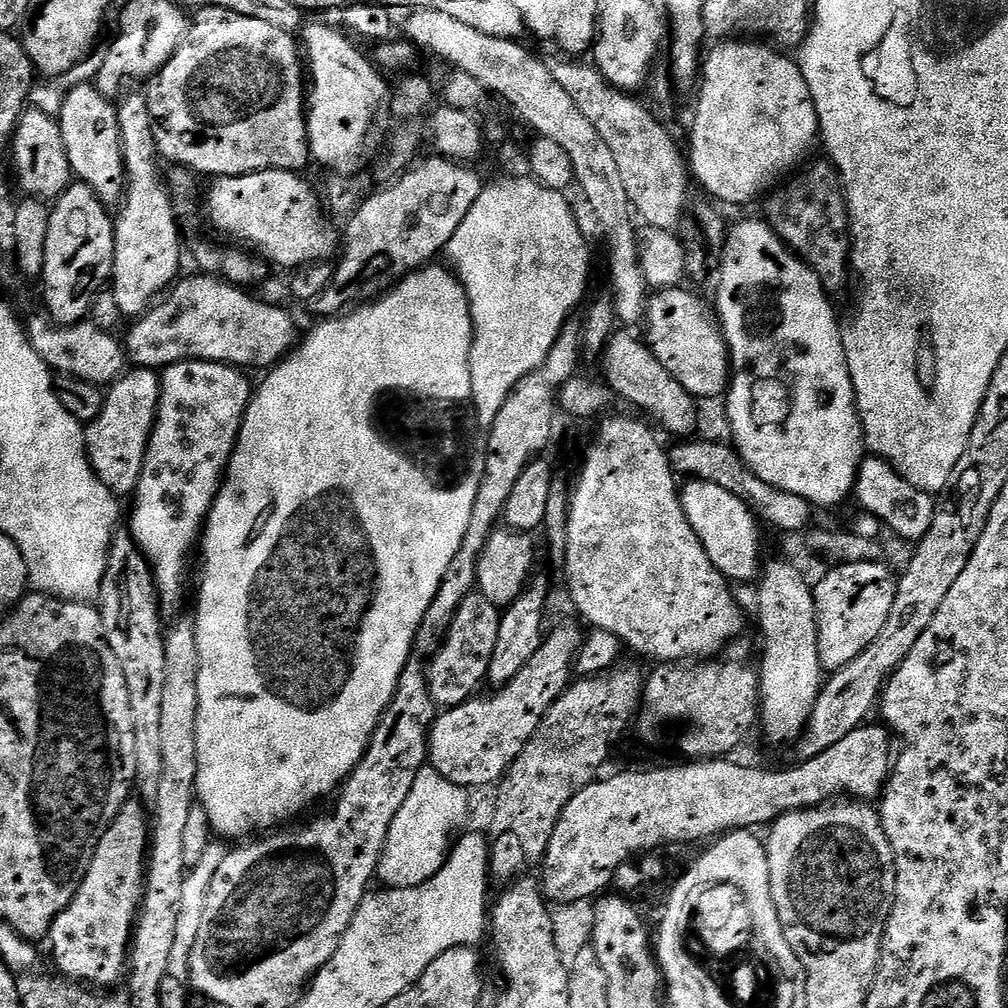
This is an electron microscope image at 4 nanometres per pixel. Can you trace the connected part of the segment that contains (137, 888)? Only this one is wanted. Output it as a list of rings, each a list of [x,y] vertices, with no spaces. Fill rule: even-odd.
[[[129,802],[125,804],[124,809],[118,814],[118,818],[114,818],[114,822],[106,830],[106,834],[100,839],[100,844],[96,848],[94,858],[90,862],[90,866],[86,870],[84,875],[84,881],[80,883],[79,890],[74,894],[74,898],[70,902],[70,906],[66,906],[66,910],[62,910],[62,914],[58,914],[58,918],[52,923],[52,931],[50,933],[50,941],[52,940],[52,956],[56,959],[56,964],[61,973],[67,979],[77,982],[83,982],[88,986],[116,986],[120,980],[120,975],[125,975],[126,961],[130,956],[130,941],[134,931],[134,925],[136,923],[136,913],[140,910],[140,902],[144,894],[144,877],[146,875],[146,853],[150,847],[150,820],[145,814],[143,803],[135,804],[135,802]]]

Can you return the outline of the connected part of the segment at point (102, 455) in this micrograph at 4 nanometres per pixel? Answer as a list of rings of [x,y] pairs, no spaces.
[[[132,366],[107,385],[101,413],[85,427],[84,445],[88,461],[92,463],[97,478],[117,497],[131,497],[135,493],[159,405],[160,376],[151,368]]]

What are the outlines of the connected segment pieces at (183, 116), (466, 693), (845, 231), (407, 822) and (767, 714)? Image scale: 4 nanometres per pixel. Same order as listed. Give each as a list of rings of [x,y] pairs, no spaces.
[[[201,7],[202,10],[195,17],[191,17],[188,31],[184,33],[184,40],[176,48],[160,71],[147,81],[146,95],[148,109],[152,119],[152,129],[156,139],[156,151],[161,157],[169,160],[169,165],[189,169],[201,177],[215,178],[217,176],[245,176],[251,172],[262,170],[286,170],[287,172],[300,172],[310,164],[310,149],[308,146],[308,118],[306,115],[306,68],[302,63],[302,52],[298,47],[291,31],[270,26],[270,22],[262,22],[259,18],[246,18],[234,10],[225,8]]]
[[[473,594],[465,600],[462,606],[454,614],[447,633],[440,647],[432,653],[426,664],[426,675],[428,677],[428,689],[432,695],[432,701],[441,709],[447,710],[465,704],[473,699],[476,687],[485,683],[488,675],[488,663],[494,654],[494,646],[498,646],[498,626],[500,625],[501,609],[490,598],[479,594]]]
[[[823,163],[816,164],[813,168],[805,167],[803,171],[796,174],[801,174],[801,176],[793,175],[787,181],[788,185],[785,183],[783,186],[777,187],[767,197],[768,205],[765,206],[763,215],[769,226],[778,234],[778,238],[782,238],[801,260],[805,260],[818,273],[829,293],[835,294],[835,292],[843,290],[848,276],[850,280],[850,217],[846,192],[840,183],[840,174],[831,163]]]
[[[430,766],[421,768],[414,786],[410,786],[410,794],[406,794],[406,802],[402,802],[398,814],[394,814],[394,822],[390,822],[390,834],[378,869],[378,880],[384,888],[422,886],[422,882],[438,874],[453,847],[454,837],[465,827],[468,796],[469,789],[450,782],[450,778],[442,778],[438,770]]]
[[[772,560],[763,565],[762,575],[759,577],[760,593],[756,596],[756,612],[760,615],[760,628],[764,631],[764,661],[759,661],[758,671],[760,673],[760,710],[758,713],[759,723],[764,724],[764,736],[772,744],[788,744],[800,739],[803,731],[808,726],[808,719],[814,710],[814,702],[818,698],[822,687],[822,669],[818,658],[818,618],[816,617],[816,603],[812,593],[813,585],[804,581],[804,576],[788,560]]]

